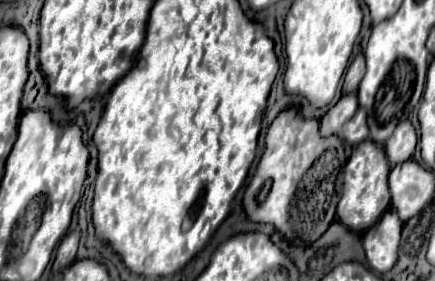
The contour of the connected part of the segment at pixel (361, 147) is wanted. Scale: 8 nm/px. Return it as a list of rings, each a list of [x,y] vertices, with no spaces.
[[[366,140],[366,144],[358,144],[358,148],[352,150],[352,154],[344,166],[344,190],[342,190],[338,208],[336,208],[340,222],[344,222],[350,230],[364,232],[366,228],[376,224],[378,218],[390,208],[388,172],[390,172],[390,164],[388,164],[386,152],[380,144]]]

